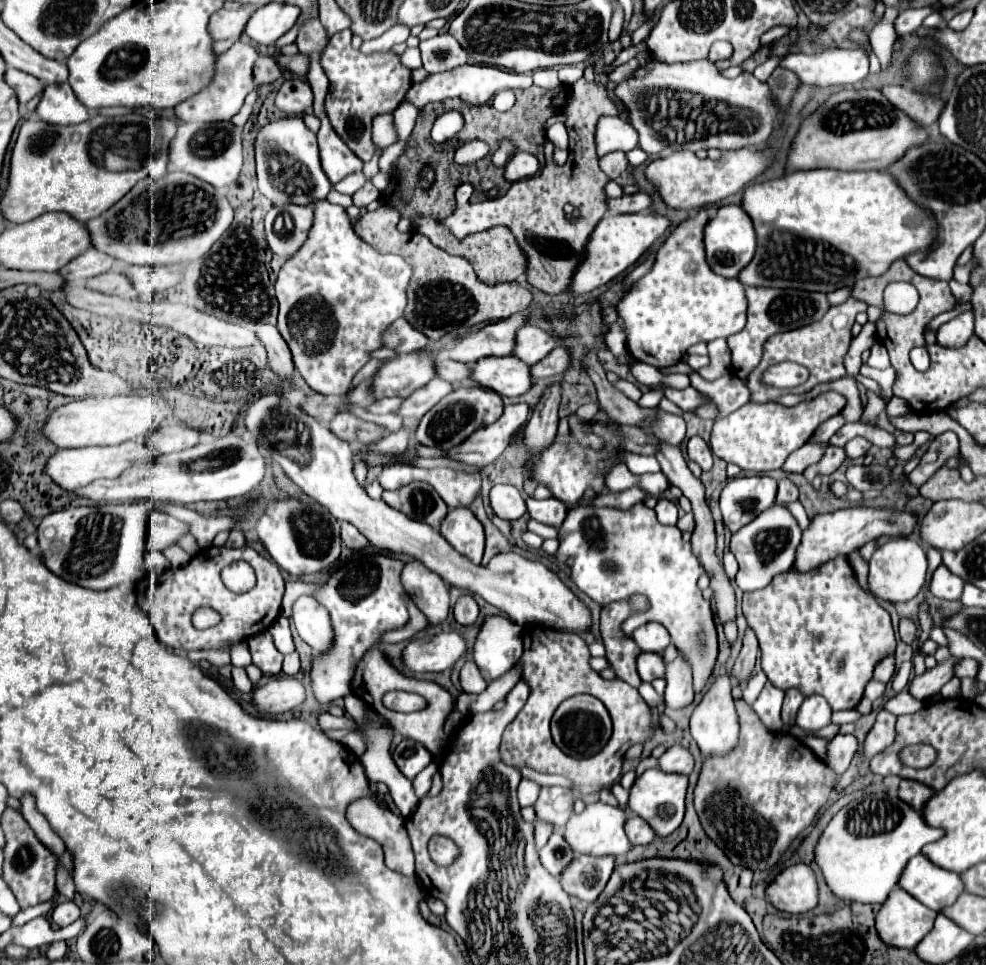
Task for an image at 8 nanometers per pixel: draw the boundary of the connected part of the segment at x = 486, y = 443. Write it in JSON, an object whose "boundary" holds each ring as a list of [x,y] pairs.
{"boundary":[[[528,404],[506,406],[504,414],[492,426],[476,430],[476,434],[472,434],[468,442],[462,442],[460,446],[448,450],[448,458],[478,466],[494,462],[510,446],[510,440],[516,434],[516,430],[528,422],[528,412]]]}

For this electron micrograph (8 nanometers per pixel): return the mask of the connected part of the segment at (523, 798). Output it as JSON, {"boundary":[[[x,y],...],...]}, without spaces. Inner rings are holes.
{"boundary":[[[522,780],[520,786],[518,786],[518,800],[520,800],[520,806],[532,806],[538,798],[538,792],[540,792],[540,786],[532,780]]]}

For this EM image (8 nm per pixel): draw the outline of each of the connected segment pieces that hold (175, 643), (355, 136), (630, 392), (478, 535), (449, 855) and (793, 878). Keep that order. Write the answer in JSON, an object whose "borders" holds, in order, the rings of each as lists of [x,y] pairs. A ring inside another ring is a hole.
{"borders":[[[[210,546],[194,556],[184,568],[166,570],[156,580],[142,580],[138,584],[138,604],[148,614],[150,624],[156,628],[158,640],[168,648],[182,648],[182,650],[222,650],[230,644],[242,642],[254,634],[266,632],[272,622],[280,616],[280,604],[284,596],[284,578],[282,570],[256,552],[252,546],[242,546],[238,550],[232,548],[216,548]],[[234,560],[248,562],[256,572],[256,586],[246,594],[230,592],[222,580],[220,570]],[[196,608],[214,608],[222,620],[214,628],[196,630],[192,626],[192,614]]],[[[342,30],[330,38],[328,48],[324,50],[322,66],[330,80],[324,108],[332,128],[344,140],[344,144],[362,162],[368,162],[378,150],[372,140],[372,120],[378,114],[392,114],[398,108],[404,94],[412,86],[412,78],[410,78],[410,70],[398,62],[396,54],[392,52],[362,54],[360,50],[352,48],[350,38],[352,32]]],[[[622,380],[622,382],[618,382],[616,384],[618,386],[618,390],[622,390],[630,400],[634,400],[634,402],[638,402],[640,400],[640,396],[642,396],[642,392],[640,392],[640,388],[638,386],[634,386],[632,382],[626,382],[626,380]]],[[[468,508],[450,510],[442,520],[440,534],[454,550],[474,564],[480,564],[484,552],[484,528]]],[[[434,836],[432,842],[428,844],[428,850],[430,850],[432,860],[440,866],[452,864],[456,860],[456,854],[458,854],[456,844],[448,842],[448,838],[444,838],[444,836]]],[[[806,864],[788,866],[766,888],[766,894],[770,902],[782,912],[810,912],[818,906],[818,882],[814,870]]]]}

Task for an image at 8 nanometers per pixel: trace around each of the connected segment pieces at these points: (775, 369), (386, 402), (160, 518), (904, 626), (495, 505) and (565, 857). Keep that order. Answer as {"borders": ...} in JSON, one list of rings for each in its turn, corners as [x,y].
{"borders":[[[[792,362],[776,364],[764,372],[764,382],[770,386],[778,386],[778,388],[800,386],[800,384],[804,384],[804,378],[806,378],[804,368],[800,364],[792,364]]],[[[394,396],[394,398],[382,398],[378,402],[374,402],[372,406],[368,406],[368,412],[374,414],[386,414],[386,412],[398,412],[402,406],[402,398]]],[[[154,508],[148,516],[148,530],[146,530],[148,550],[150,550],[150,546],[152,546],[152,550],[164,550],[166,546],[174,544],[186,530],[188,530],[188,526],[184,522]]],[[[900,620],[900,638],[902,638],[902,642],[906,642],[906,644],[912,644],[912,640],[914,640],[914,636],[916,636],[916,626],[910,622],[910,620]]],[[[496,484],[490,490],[490,506],[496,516],[506,520],[516,520],[526,512],[526,504],[512,484]]],[[[554,832],[548,844],[540,850],[540,862],[554,878],[560,878],[560,874],[566,870],[566,866],[570,866],[574,858],[576,854],[572,852],[572,848],[568,846],[560,832]]]]}

